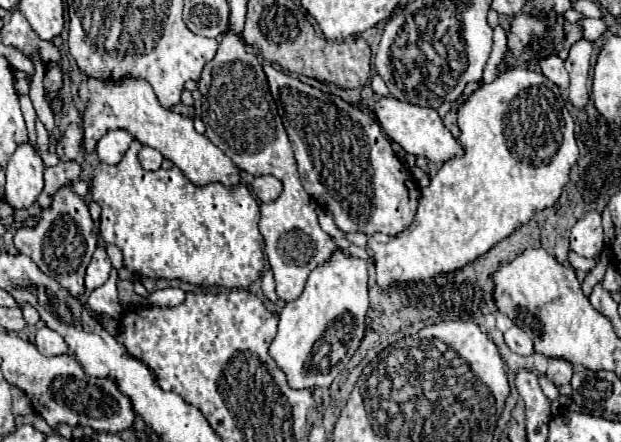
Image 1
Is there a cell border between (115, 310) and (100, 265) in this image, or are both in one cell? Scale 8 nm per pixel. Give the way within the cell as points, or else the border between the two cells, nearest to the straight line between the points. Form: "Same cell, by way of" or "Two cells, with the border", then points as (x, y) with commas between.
Two cells, with the border (92, 292), (95, 289), (97, 289), (97, 287), (101, 287), (101, 285), (104, 285), (109, 280), (112, 268)

